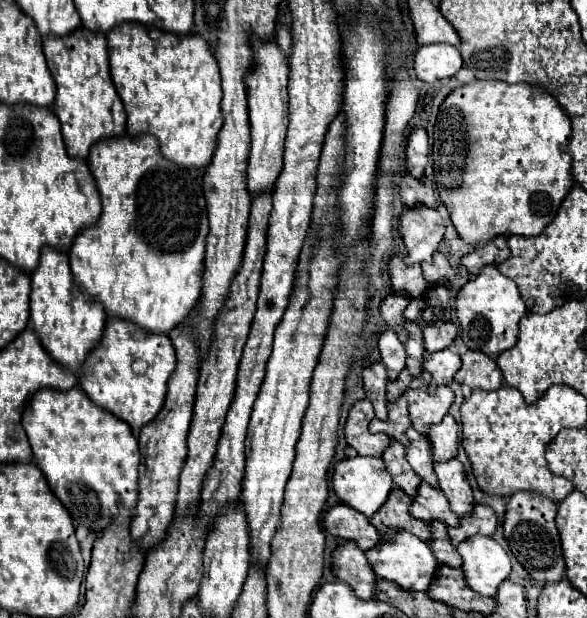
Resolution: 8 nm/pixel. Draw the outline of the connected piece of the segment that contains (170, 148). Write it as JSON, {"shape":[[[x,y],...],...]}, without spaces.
{"shape":[[[121,26],[121,30],[113,30],[107,34],[107,42],[111,80],[127,112],[127,134],[131,138],[137,138],[141,134],[155,136],[159,140],[161,154],[179,168],[205,168],[211,162],[211,154],[215,150],[215,142],[223,124],[219,110],[219,66],[215,58],[211,58],[207,42],[195,36],[179,38],[161,30],[147,30],[147,26]]]}

